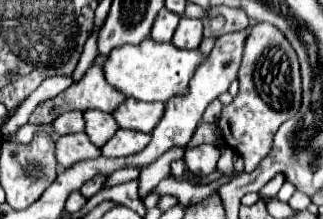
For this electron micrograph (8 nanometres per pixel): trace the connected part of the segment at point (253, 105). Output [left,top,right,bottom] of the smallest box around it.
[218,23,302,173]

